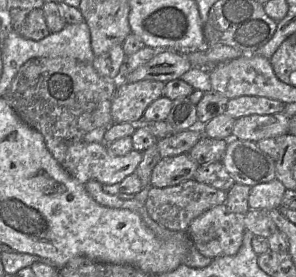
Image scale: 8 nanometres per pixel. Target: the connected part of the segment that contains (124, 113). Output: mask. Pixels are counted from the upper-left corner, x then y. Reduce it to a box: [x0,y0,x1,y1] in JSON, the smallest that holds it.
[111,80,165,124]

